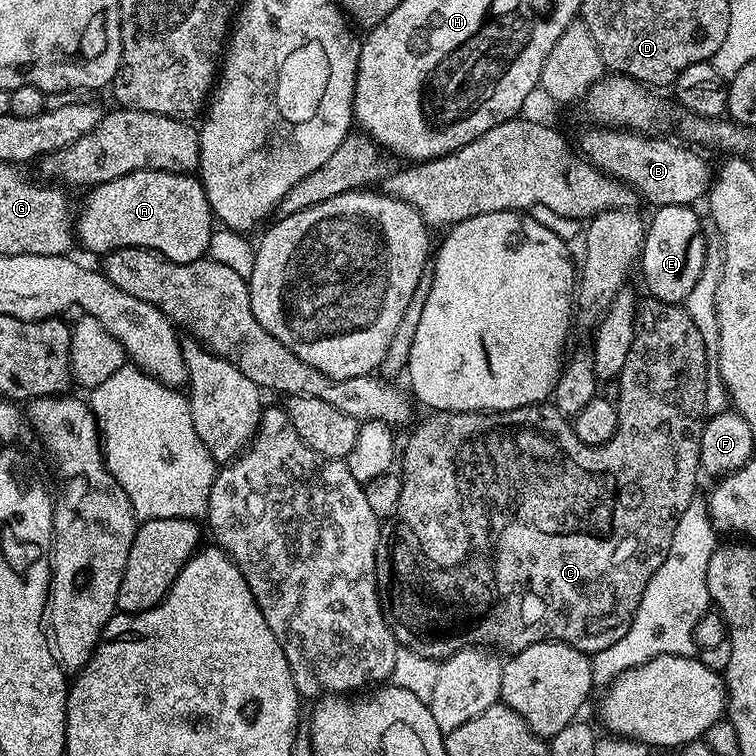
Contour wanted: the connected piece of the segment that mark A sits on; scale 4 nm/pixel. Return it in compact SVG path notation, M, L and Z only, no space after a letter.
M138 170L122 178L114 178L105 184L97 184L78 208L74 220L74 236L84 248L107 254L119 248L148 248L158 252L170 262L194 262L207 257L210 238L214 231L212 207L206 198L206 190L195 175L183 172L159 172Z

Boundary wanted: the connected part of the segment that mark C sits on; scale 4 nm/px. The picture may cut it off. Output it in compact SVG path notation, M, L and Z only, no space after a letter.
M644 298L636 306L634 346L630 346L630 355L626 358L626 366L621 370L618 377L618 385L620 384L618 430L614 434L614 438L610 438L604 444L590 446L582 443L576 431L572 429L569 417L563 416L557 410L555 403L552 402L531 404L530 406L522 406L518 410L506 410L505 412L432 412L428 414L428 417L413 430L408 445L405 448L403 445L402 455L398 460L398 475L400 481L402 481L402 498L398 498L396 515L391 517L380 529L380 541L378 542L378 554L376 555L376 585L380 595L380 605L397 645L400 648L416 651L418 655L424 655L426 658L437 662L443 662L448 657L453 656L454 653L469 646L487 646L500 654L515 654L526 650L530 646L540 644L543 640L555 640L562 644L569 644L580 652L589 654L599 654L602 650L606 650L606 646L614 646L614 642L618 642L618 638L622 638L622 634L626 634L630 630L632 619L636 617L636 611L642 602L642 594L646 590L654 570L658 570L658 566L662 566L662 562L670 550L670 542L674 542L674 530L678 526L678 518L682 518L686 506L690 506L690 502L697 499L696 479L702 476L700 443L702 442L702 430L706 419L704 407L706 406L706 378L708 377L709 367L710 353L706 350L706 342L702 342L702 334L698 334L698 326L694 326L694 321L690 319L688 311L679 304Z

